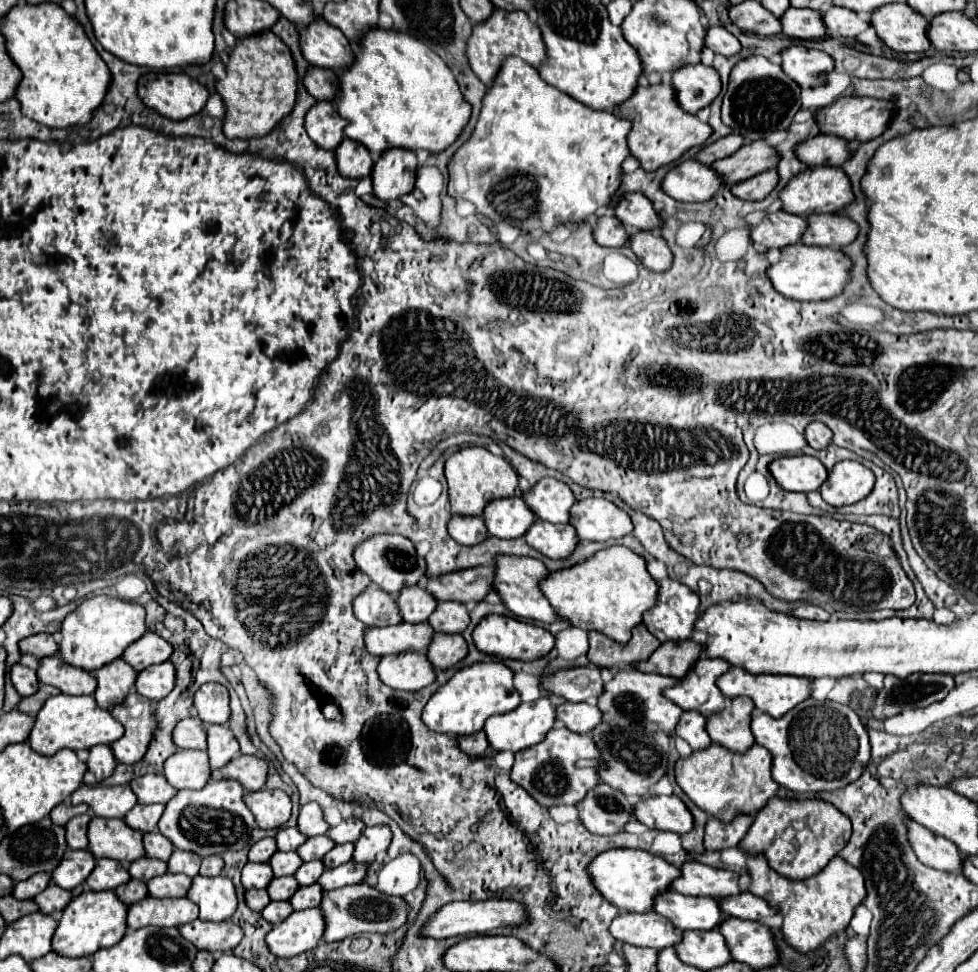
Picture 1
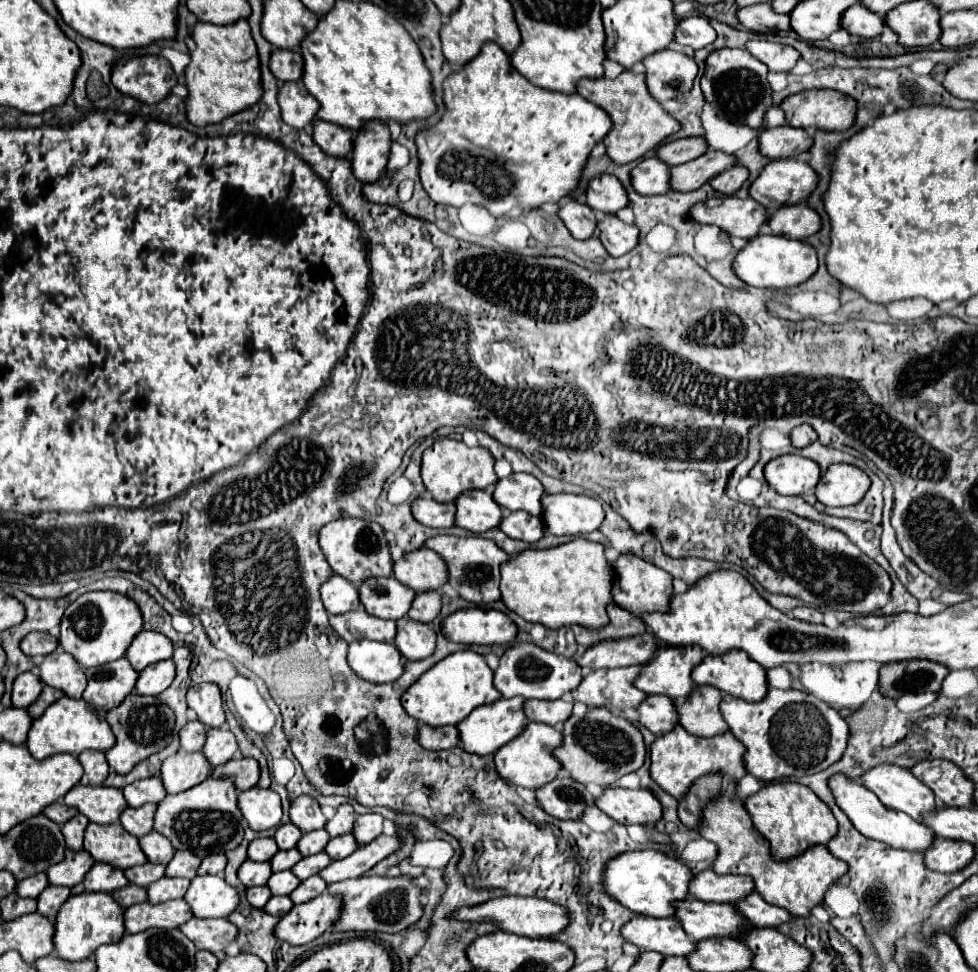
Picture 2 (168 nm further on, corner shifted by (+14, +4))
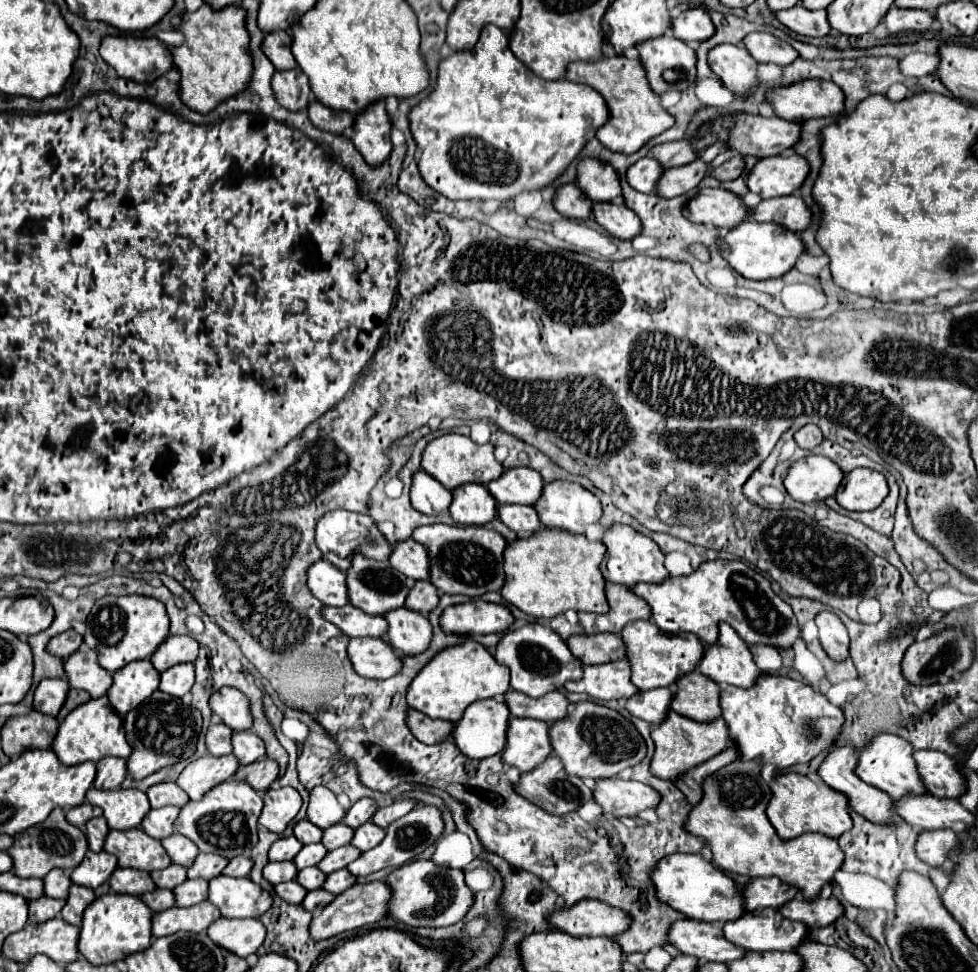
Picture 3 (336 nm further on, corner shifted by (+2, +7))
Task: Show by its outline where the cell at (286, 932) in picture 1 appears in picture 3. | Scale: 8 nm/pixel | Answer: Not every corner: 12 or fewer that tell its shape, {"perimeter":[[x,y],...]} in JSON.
{"perimeter":[[384,881],[356,883],[318,911],[312,939],[388,919]]}

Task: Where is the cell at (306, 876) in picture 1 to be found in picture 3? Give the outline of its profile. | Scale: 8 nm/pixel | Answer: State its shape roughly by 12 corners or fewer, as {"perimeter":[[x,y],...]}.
{"perimeter":[[346,845],[326,853],[318,863],[324,873],[348,867],[360,849]]}

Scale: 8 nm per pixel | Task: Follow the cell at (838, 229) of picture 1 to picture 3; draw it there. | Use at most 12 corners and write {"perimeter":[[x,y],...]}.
{"perimeter":[[800,195],[764,199],[750,207],[756,221],[790,231],[810,225],[810,209]]}

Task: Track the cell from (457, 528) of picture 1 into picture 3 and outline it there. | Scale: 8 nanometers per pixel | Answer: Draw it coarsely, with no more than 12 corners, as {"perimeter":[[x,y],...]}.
{"perimeter":[[420,469],[410,501],[424,515],[448,511],[452,493]]}

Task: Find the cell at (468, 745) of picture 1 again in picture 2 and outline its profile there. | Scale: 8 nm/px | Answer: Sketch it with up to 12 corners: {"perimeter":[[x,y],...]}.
{"perimeter":[[420,726],[426,750],[458,746],[456,726]]}

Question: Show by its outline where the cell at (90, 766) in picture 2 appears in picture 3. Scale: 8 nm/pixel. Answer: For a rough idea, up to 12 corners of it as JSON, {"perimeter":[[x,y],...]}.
{"perimeter":[[102,759],[96,789],[118,789],[126,779],[124,759]]}

